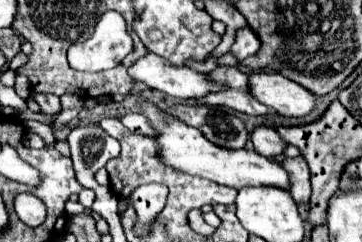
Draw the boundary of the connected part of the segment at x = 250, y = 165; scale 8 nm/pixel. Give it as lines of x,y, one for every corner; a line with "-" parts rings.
140,99
138,105
142,107
142,113
152,121
154,129
160,131
160,137
156,137
162,153
160,159
166,165
172,165
178,171
190,173
190,175
198,175
204,179
210,179
218,185
226,185
226,187
234,187
234,189
242,189
242,187
280,187
280,189
290,189
290,177
286,173
286,169
280,165
280,161
276,159
268,159
256,151
248,151
248,149
238,149
238,151
228,151
222,149
218,145
212,145
204,135
200,135
198,129
184,125
182,121
166,115
164,111
160,111
156,105
152,105
150,101

